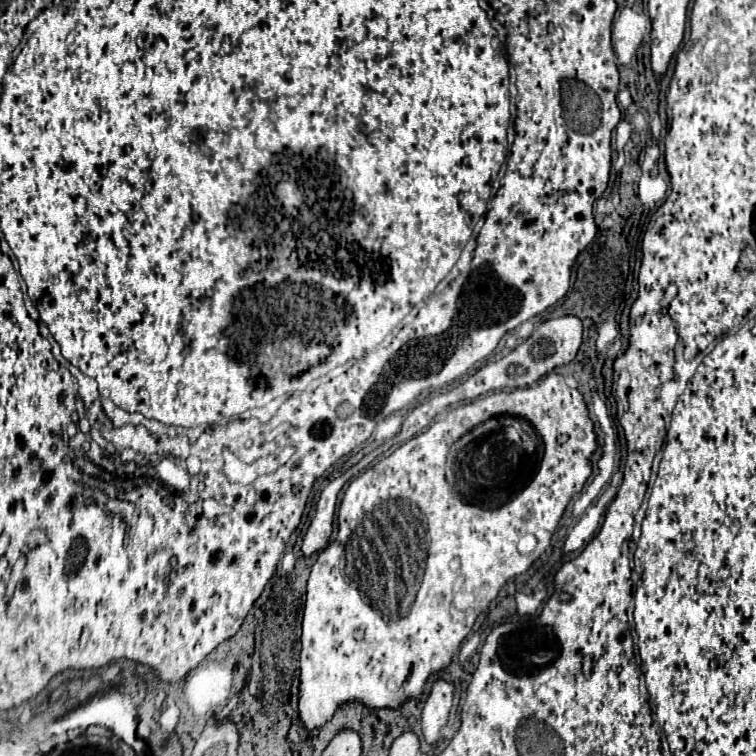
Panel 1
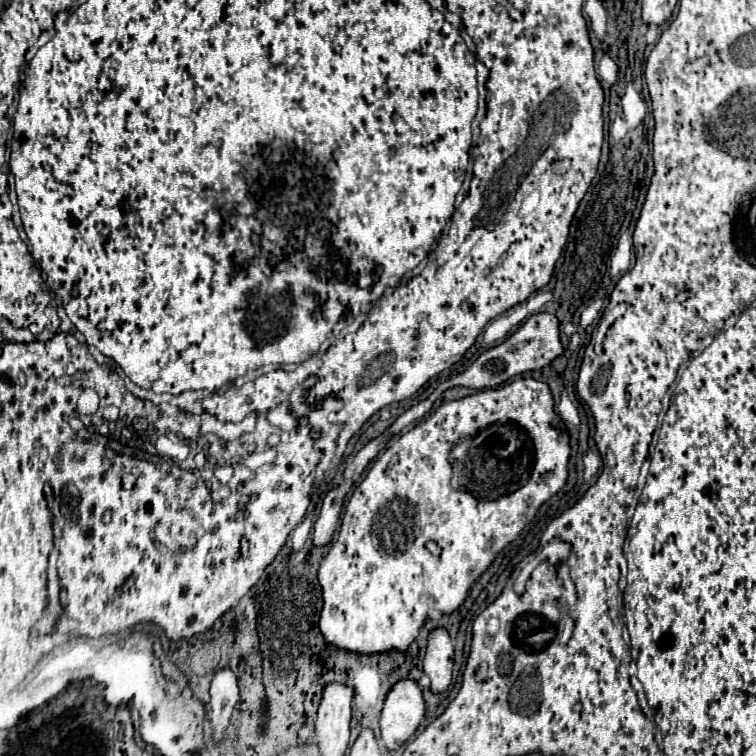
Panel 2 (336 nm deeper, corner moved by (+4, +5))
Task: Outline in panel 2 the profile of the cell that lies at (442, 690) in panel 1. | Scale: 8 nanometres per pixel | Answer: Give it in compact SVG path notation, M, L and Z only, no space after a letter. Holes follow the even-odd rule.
M435 628L427 638L425 674L431 680L433 692L443 692L451 684L453 672L453 640L445 628Z

